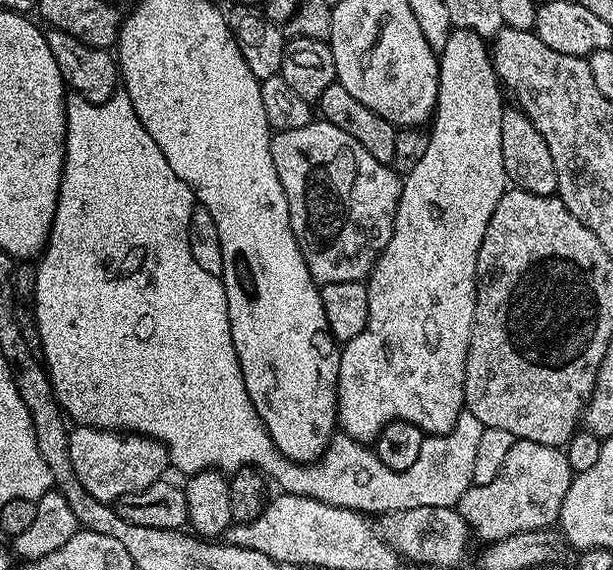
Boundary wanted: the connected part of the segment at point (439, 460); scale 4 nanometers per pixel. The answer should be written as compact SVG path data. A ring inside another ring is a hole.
M116 91L112 97L105 99L105 103L89 103L84 97L78 95L67 97L67 140L63 155L63 174L59 184L59 202L55 208L55 218L51 224L47 247L43 250L37 265L37 287L35 288L36 323L40 329L43 344L41 360L64 414L76 426L92 425L95 429L126 431L159 441L160 444L167 446L170 464L174 468L176 465L183 475L204 471L218 471L224 475L230 475L237 467L250 467L259 470L274 484L276 481L280 485L278 488L284 493L312 497L321 503L329 503L342 509L355 509L364 515L382 515L413 507L458 506L461 495L465 495L465 491L473 484L473 462L477 459L477 442L481 439L484 430L483 424L473 419L473 415L466 411L460 413L457 423L448 433L424 436L417 463L413 463L409 471L400 473L385 467L385 463L381 463L374 448L368 447L364 442L354 441L342 431L336 432L318 461L310 463L288 461L277 451L269 431L263 425L263 420L259 418L249 399L249 391L245 391L245 379L241 375L237 351L233 347L233 335L229 327L229 303L222 280L217 275L209 275L209 271L204 271L193 260L193 251L189 251L189 219L196 207L194 191L181 179L177 179L177 175L173 175L173 167L169 167L161 147L157 147L157 143L153 143L153 135L149 135L149 131L141 127L141 119L137 119L137 111L133 111L133 103L127 92Z

